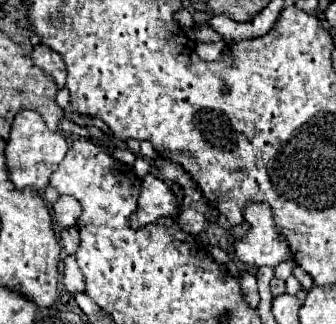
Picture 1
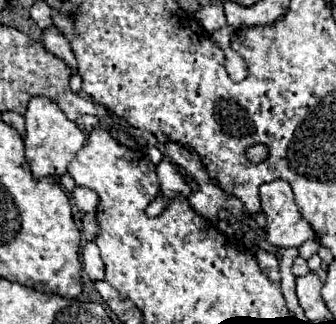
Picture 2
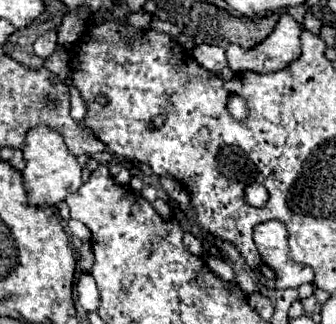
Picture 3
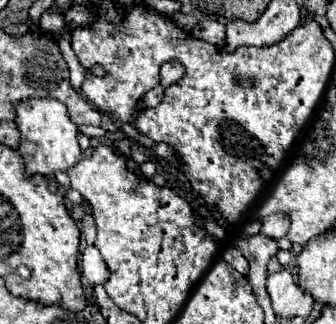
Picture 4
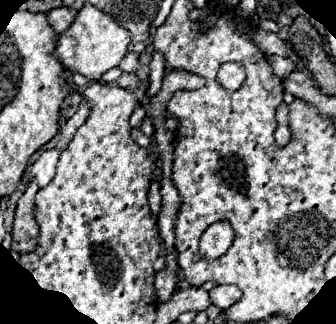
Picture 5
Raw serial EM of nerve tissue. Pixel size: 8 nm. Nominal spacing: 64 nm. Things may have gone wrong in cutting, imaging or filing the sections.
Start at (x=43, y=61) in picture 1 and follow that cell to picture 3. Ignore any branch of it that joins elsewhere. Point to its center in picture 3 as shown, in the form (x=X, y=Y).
(x=59, y=62)

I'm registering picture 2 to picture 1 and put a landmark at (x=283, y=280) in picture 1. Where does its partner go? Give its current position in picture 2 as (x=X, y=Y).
(x=304, y=261)

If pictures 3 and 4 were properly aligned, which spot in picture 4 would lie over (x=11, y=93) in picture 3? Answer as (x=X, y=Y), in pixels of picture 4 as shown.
(x=4, y=63)

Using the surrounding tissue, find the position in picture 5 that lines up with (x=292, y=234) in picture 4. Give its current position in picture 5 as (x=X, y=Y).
(x=221, y=311)

